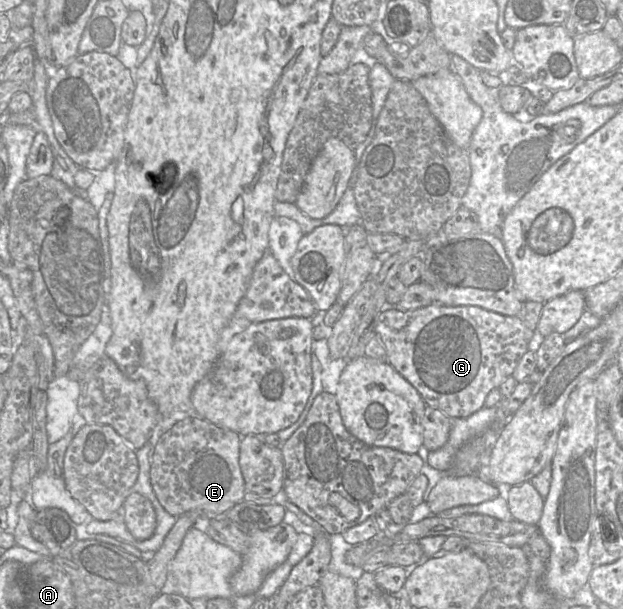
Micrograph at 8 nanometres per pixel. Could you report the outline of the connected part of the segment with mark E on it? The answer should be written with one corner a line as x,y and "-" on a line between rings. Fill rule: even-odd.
196,415
174,423
156,442
151,456
150,482
162,507
178,517
194,512
214,519
243,501
246,493
239,465
242,436

